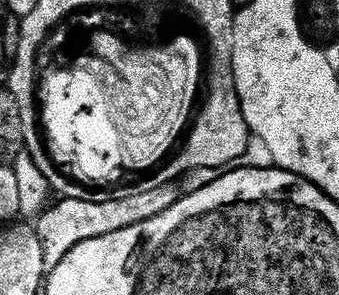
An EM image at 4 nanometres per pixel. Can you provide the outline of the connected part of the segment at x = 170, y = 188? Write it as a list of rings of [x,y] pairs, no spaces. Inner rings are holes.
[[[162,185],[140,193],[132,193],[120,198],[88,201],[86,199],[66,199],[58,205],[49,206],[37,218],[36,228],[43,249],[43,269],[45,274],[51,274],[61,263],[62,258],[74,245],[94,237],[118,229],[129,228],[130,225],[140,224],[150,217],[164,212],[180,199],[182,189],[176,185]]]

